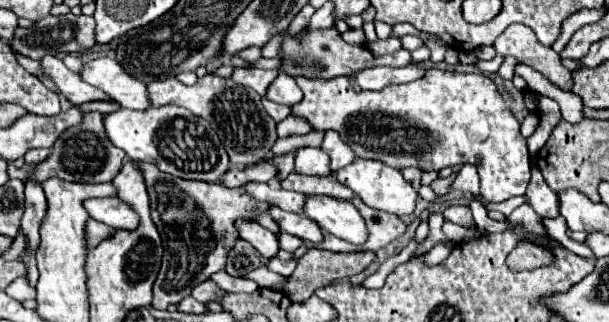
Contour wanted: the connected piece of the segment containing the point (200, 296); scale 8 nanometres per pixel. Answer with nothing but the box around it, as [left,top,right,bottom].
[192,280,226,302]

